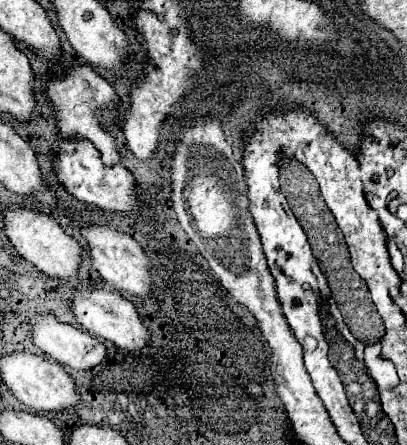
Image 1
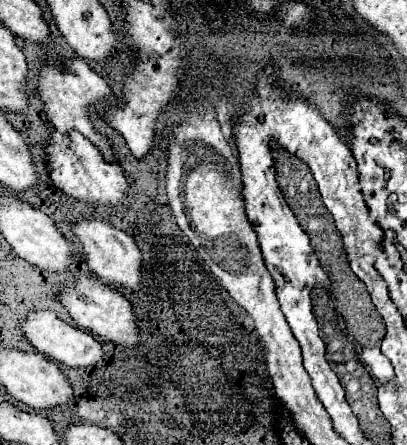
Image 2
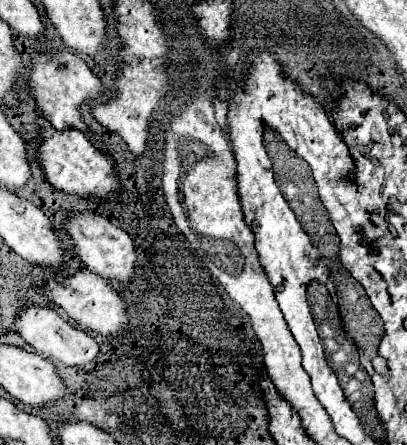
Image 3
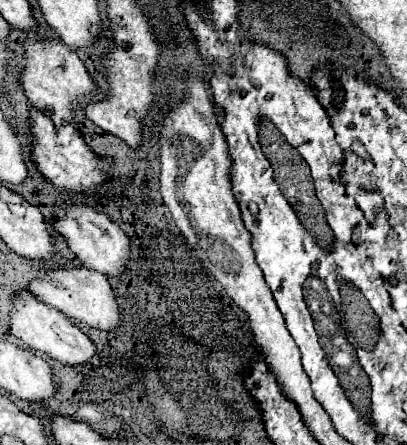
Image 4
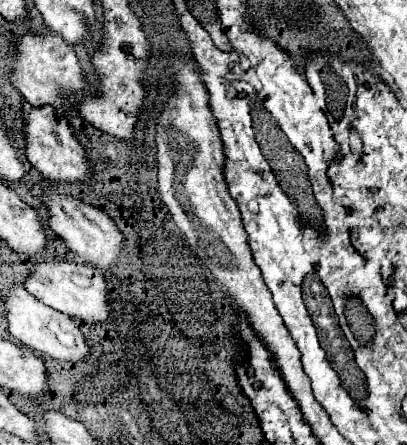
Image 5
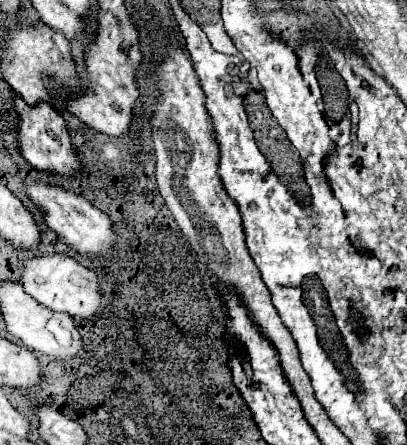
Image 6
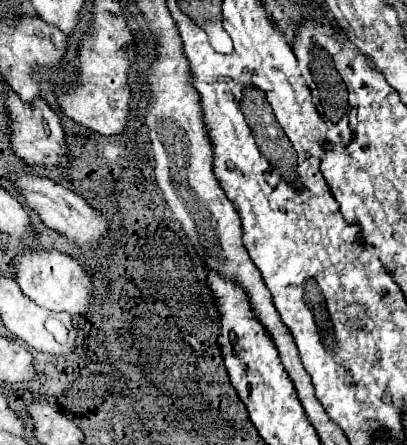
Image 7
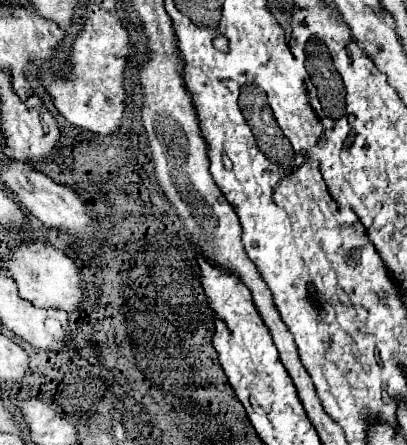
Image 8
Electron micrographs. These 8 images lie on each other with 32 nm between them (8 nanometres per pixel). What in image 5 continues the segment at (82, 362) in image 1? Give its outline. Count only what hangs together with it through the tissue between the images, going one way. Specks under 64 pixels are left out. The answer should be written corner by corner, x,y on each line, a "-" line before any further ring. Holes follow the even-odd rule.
14,286
10,290
4,290
2,292
4,298
6,298
6,308
8,308
8,332
18,338
22,344
30,346
30,350
34,352
40,352
42,356
48,356
48,358
54,358
54,360
62,360
62,362
80,362
84,360
86,356
90,356
90,346
84,338
84,334
78,330
78,326
74,326
74,322
40,304
40,300
36,300
32,294
26,292
24,286

